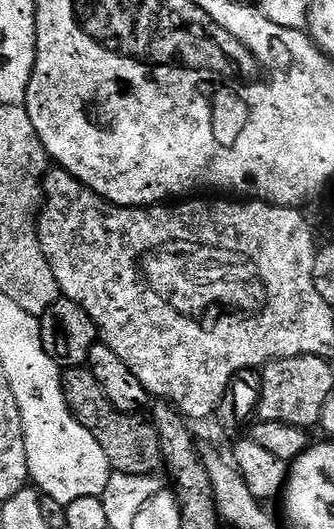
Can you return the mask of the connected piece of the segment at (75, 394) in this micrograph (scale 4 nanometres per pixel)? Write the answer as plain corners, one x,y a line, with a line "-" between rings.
89,366
68,367
62,373
62,392
70,406
70,412
100,441
104,457
108,457
111,468
120,475
154,475
163,470
160,437
156,437
154,424
145,414
119,413
104,397
100,381
92,377

